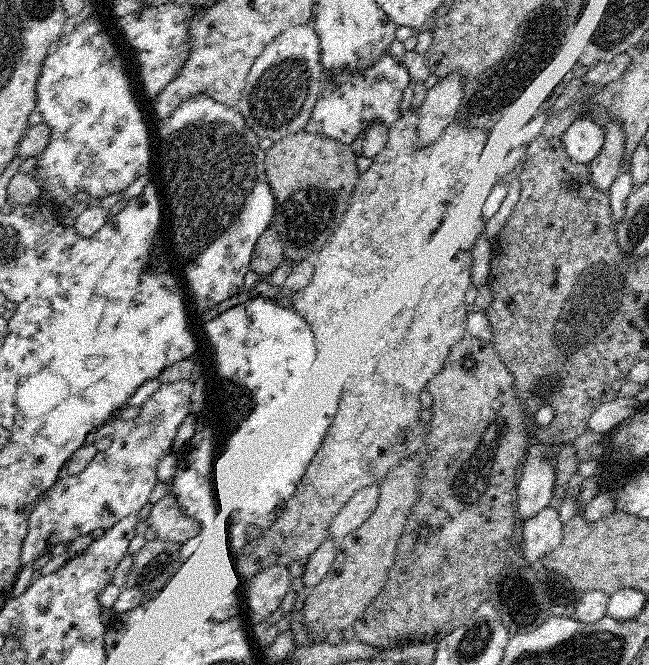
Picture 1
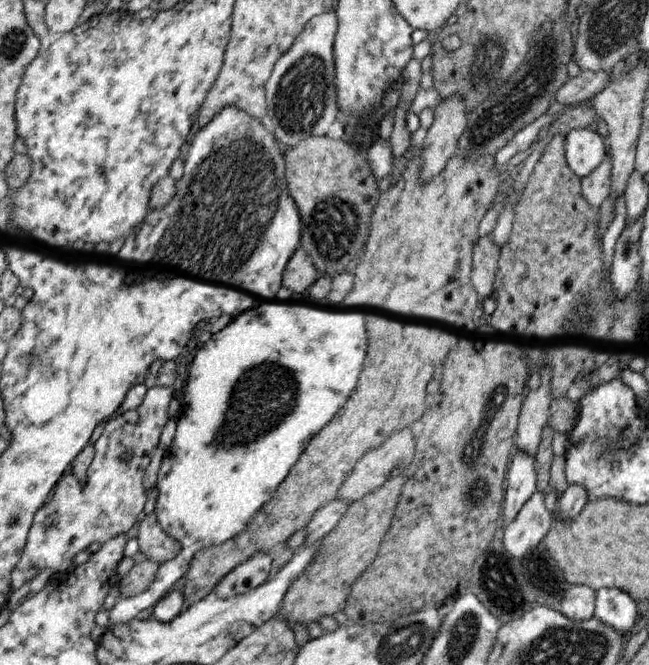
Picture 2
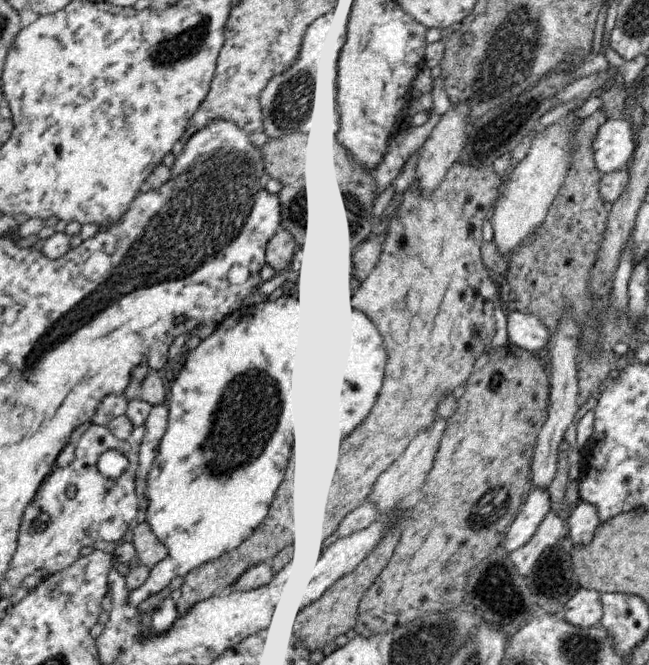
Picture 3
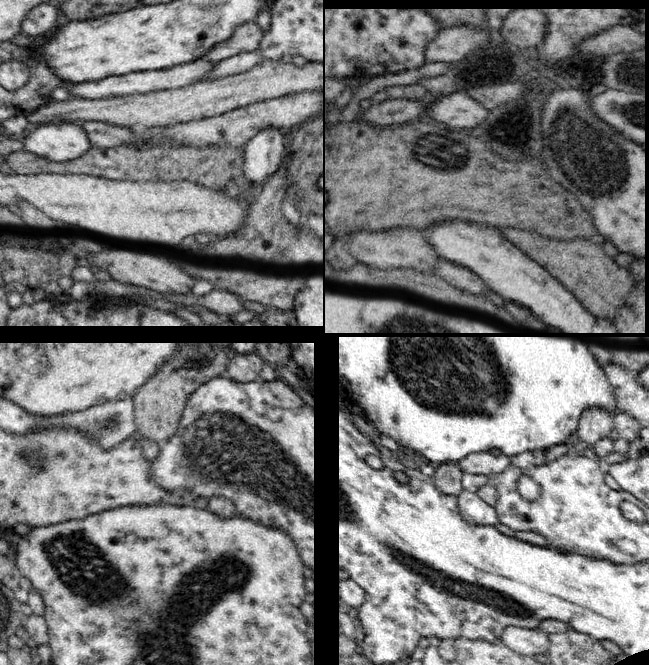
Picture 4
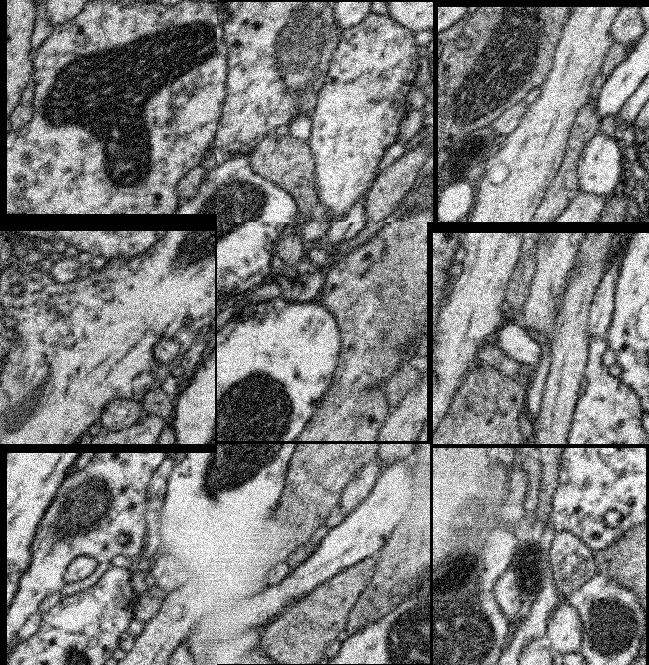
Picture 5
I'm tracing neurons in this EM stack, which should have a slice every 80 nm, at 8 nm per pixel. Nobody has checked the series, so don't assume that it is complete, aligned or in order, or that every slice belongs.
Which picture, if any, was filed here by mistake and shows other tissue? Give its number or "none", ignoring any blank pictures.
none

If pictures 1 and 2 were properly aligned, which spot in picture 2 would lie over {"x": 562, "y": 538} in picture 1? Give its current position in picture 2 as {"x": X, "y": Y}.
{"x": 550, "y": 521}

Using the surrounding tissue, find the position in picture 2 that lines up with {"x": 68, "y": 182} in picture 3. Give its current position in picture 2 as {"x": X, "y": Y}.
{"x": 86, "y": 211}

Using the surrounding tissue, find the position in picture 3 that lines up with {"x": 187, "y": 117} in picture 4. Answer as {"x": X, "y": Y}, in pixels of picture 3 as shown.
{"x": 590, "y": 273}

